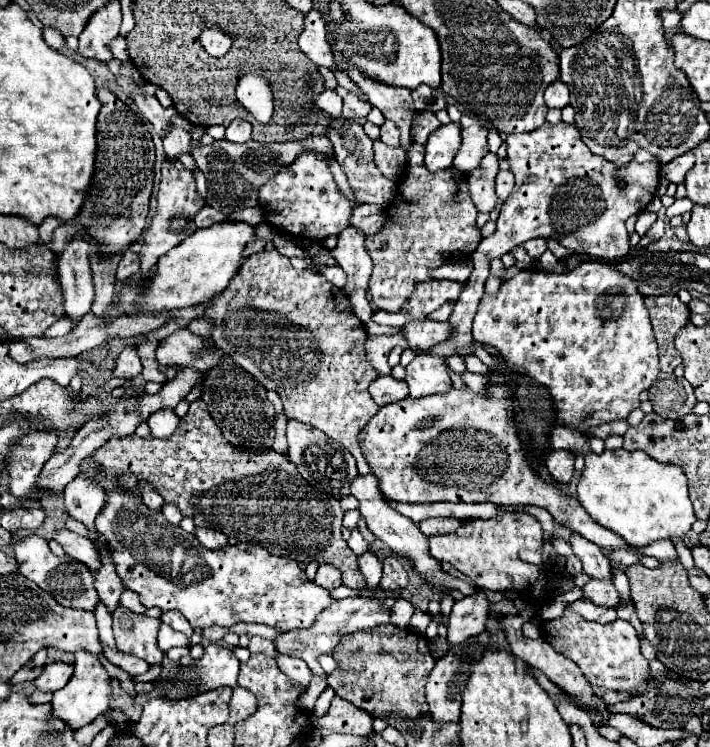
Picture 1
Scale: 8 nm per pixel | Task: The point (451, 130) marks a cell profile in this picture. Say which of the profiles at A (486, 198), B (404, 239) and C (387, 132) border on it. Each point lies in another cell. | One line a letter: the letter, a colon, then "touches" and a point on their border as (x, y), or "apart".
A: apart
B: touches (426, 165)
C: apart

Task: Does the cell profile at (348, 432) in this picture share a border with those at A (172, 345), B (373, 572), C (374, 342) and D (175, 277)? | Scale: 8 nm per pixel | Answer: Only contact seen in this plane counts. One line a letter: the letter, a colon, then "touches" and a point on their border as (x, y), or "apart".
A: touches (217, 346)
B: apart
C: touches (367, 359)
D: touches (223, 289)

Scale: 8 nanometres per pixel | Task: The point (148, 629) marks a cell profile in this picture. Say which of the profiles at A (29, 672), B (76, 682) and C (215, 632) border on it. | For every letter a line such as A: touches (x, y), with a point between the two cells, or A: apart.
A: apart
B: apart
C: apart

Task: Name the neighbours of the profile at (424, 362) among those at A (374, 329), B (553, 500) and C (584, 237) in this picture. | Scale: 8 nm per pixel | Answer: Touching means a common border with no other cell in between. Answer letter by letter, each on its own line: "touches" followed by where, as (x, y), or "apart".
A: apart
B: touches (430, 395)
C: touches (435, 355)

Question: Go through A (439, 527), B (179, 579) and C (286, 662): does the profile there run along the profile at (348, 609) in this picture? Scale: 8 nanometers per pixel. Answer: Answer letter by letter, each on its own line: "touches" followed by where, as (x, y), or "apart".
A: apart
B: touches (311, 623)
C: touches (300, 659)

